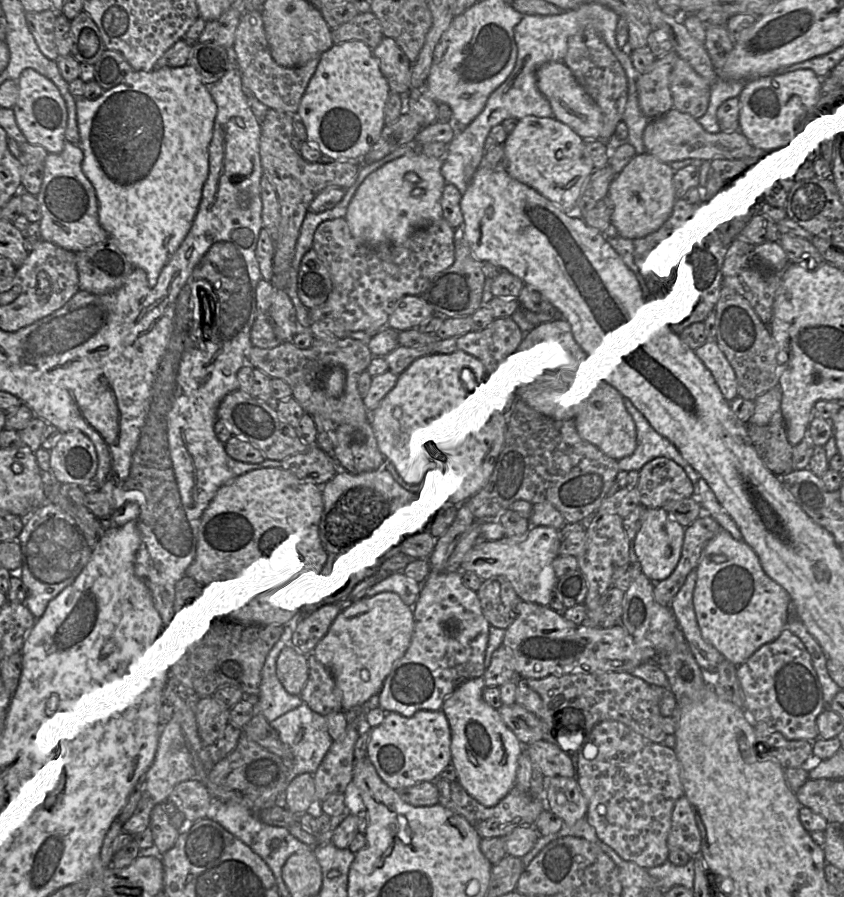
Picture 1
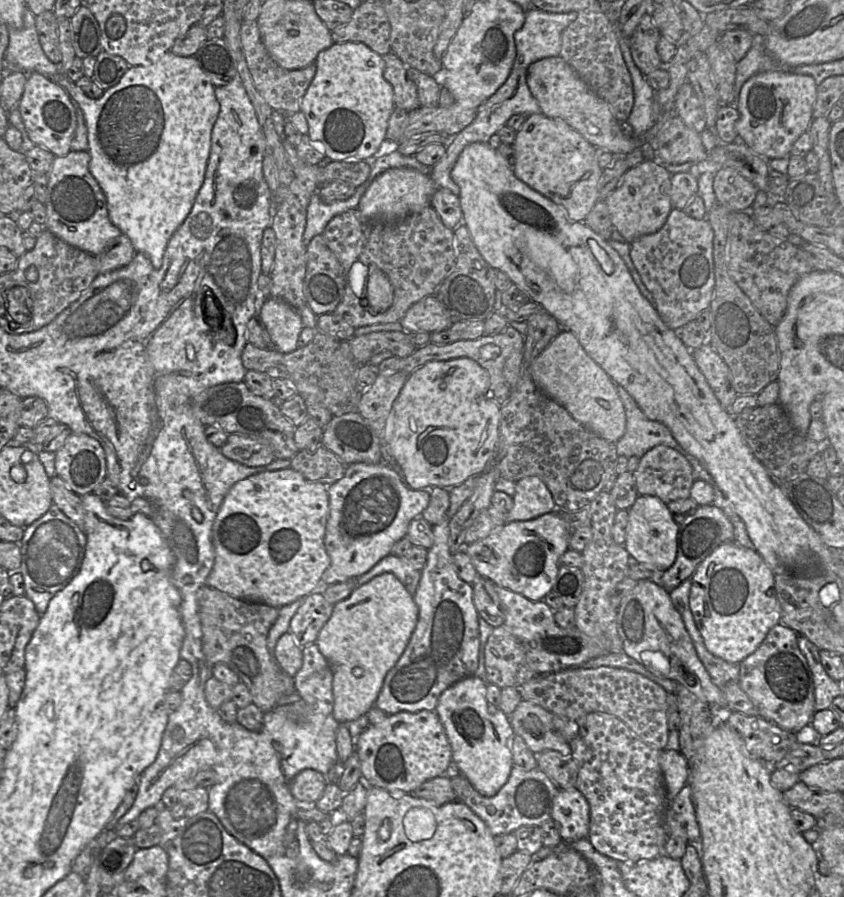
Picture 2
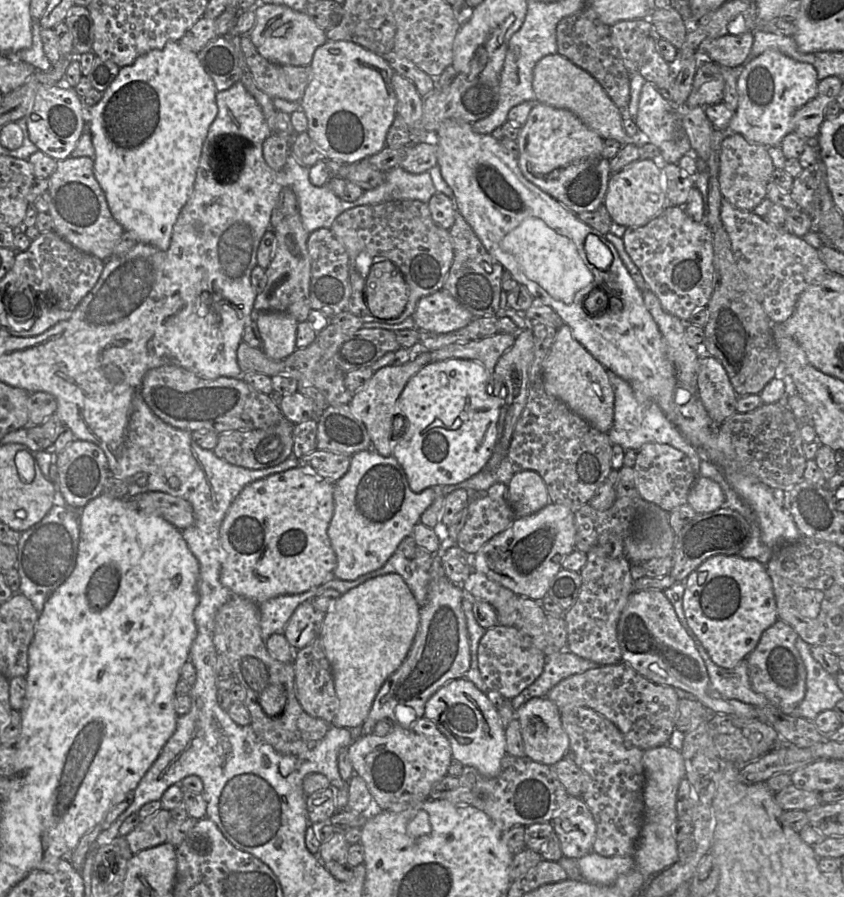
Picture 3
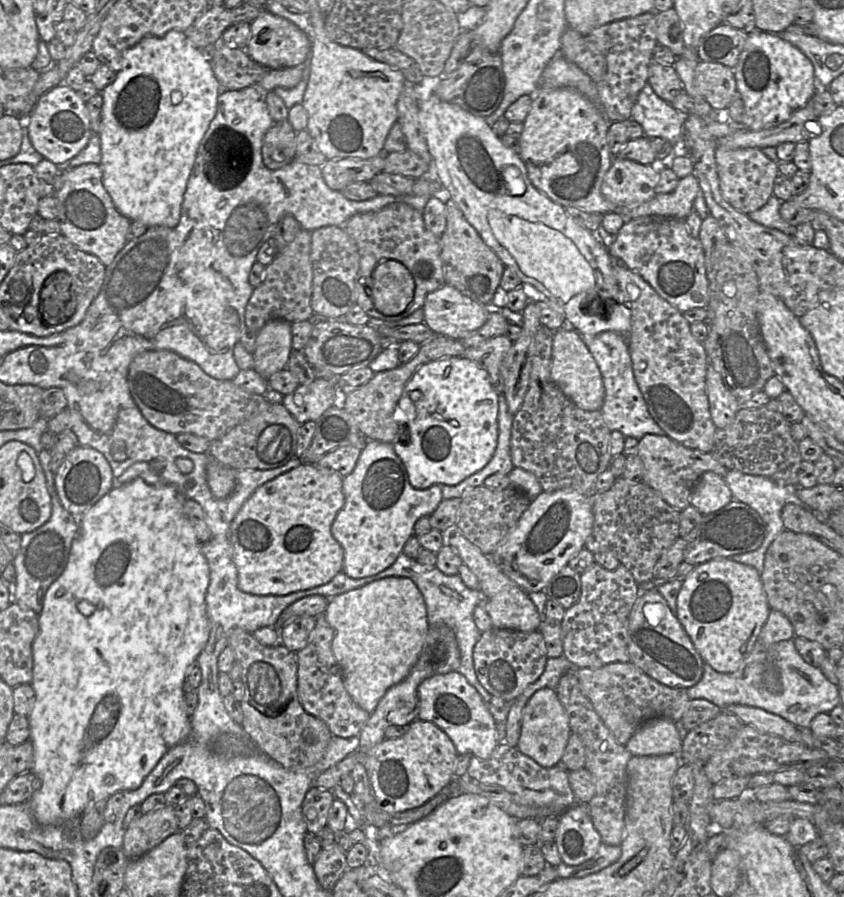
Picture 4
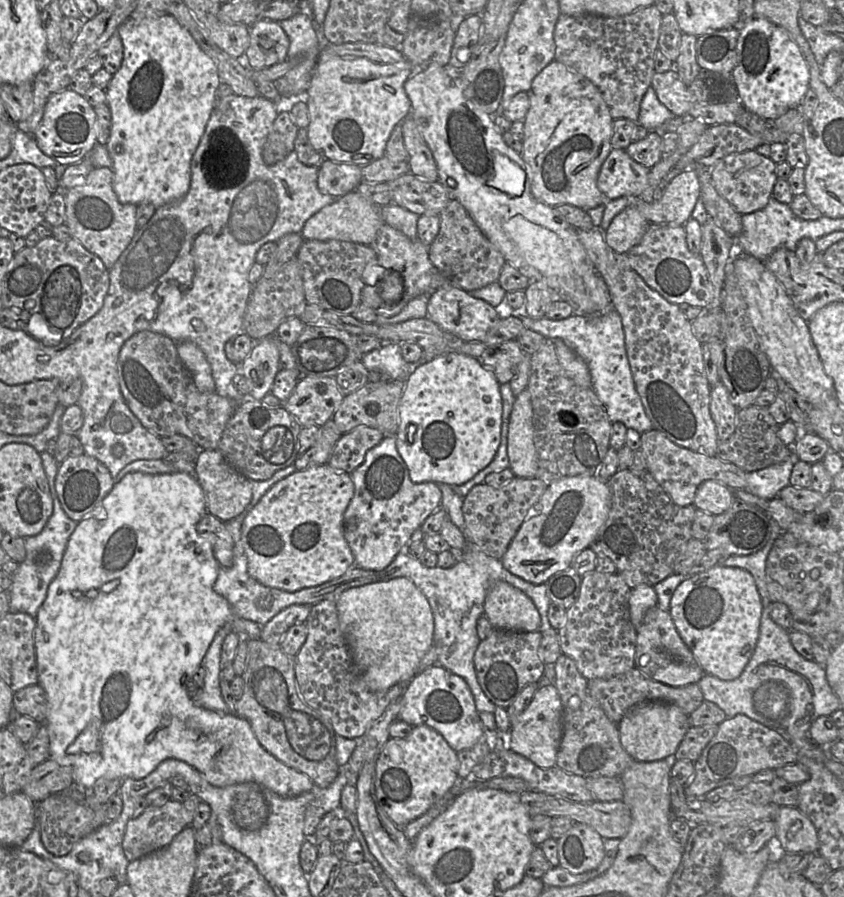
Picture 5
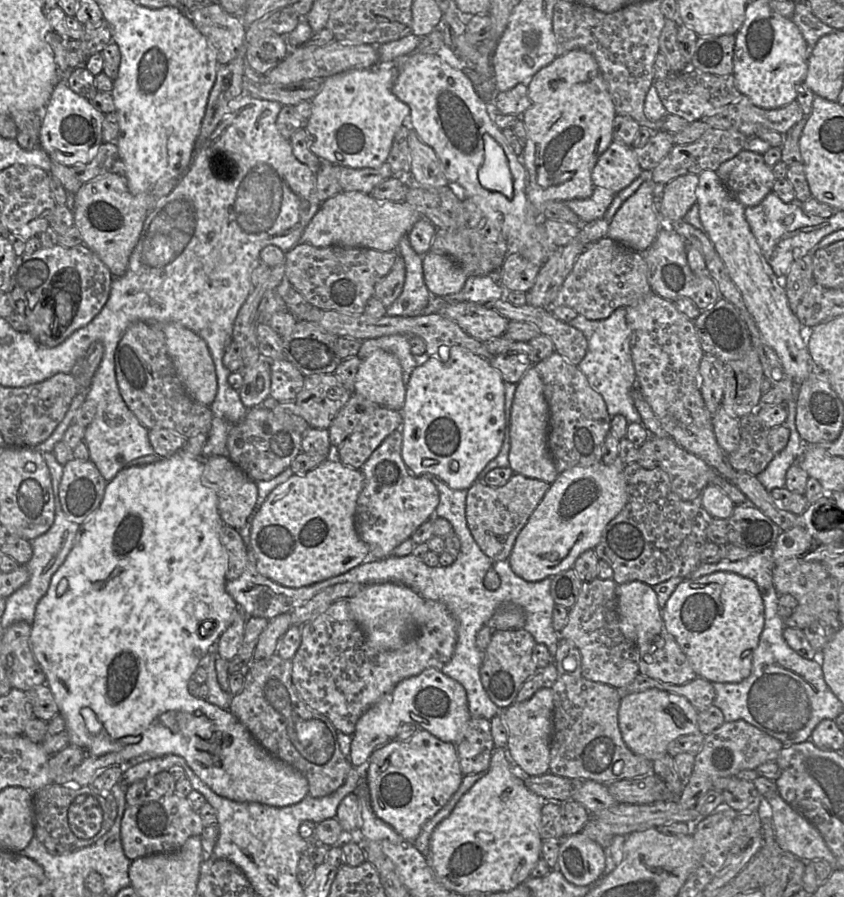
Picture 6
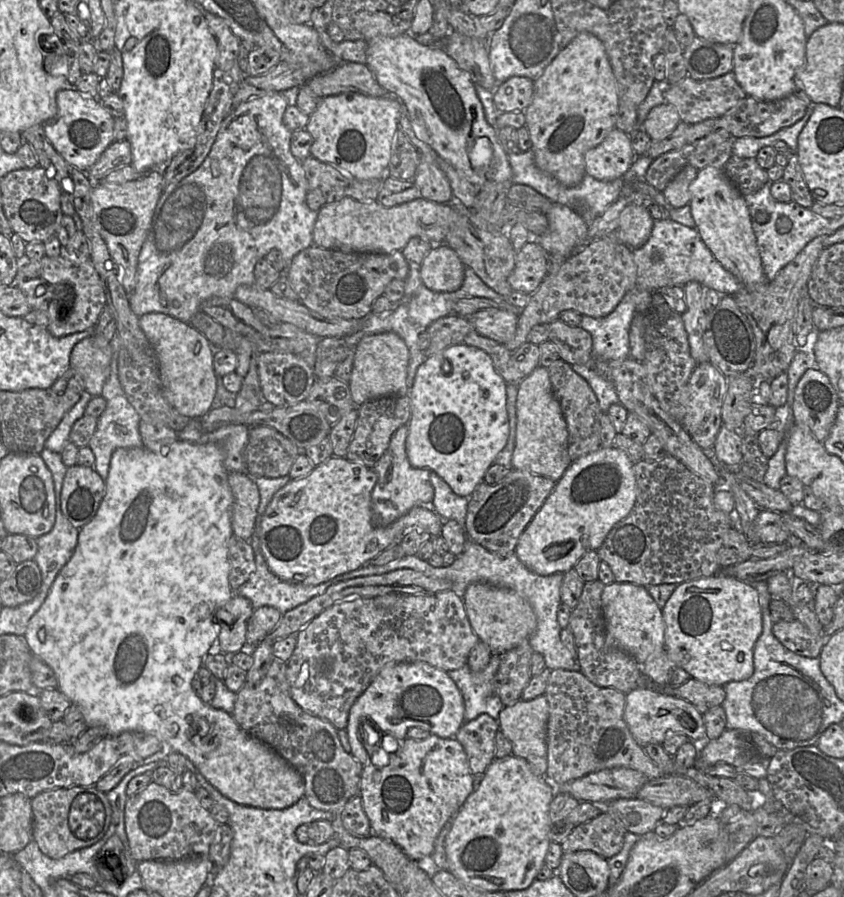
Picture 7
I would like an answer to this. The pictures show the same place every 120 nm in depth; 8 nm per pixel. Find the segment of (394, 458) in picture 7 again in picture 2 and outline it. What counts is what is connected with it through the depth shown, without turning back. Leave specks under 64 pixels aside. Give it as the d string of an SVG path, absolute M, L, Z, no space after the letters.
M383 462L347 465L342 479L328 486L329 516L324 544L330 565L322 575L323 585L354 580L391 553L393 545L407 536L410 522L422 515L430 501L426 490L413 490Z

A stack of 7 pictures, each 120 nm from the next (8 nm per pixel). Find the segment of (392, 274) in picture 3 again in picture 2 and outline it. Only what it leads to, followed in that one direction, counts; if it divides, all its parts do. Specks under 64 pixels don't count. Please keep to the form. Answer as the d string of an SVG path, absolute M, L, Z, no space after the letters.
M374 264L368 266L366 298L377 313L387 311L394 301L394 289L388 276Z

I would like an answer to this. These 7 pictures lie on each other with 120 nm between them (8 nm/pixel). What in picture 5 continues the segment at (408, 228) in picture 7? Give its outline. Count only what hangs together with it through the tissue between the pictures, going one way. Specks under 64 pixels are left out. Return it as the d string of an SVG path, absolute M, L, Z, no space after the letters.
M353 190L337 198L333 203L323 207L310 217L300 232L306 240L340 240L363 245L371 245L375 240L380 227L384 224L381 217L381 207L368 198Z

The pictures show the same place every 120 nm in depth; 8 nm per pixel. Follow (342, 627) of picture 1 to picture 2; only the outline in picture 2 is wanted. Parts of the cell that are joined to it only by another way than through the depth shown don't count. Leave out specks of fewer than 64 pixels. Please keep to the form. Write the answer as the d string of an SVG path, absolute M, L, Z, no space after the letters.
M383 573L357 586L344 600L334 604L331 617L320 630L317 644L333 673L333 717L339 723L353 721L375 705L387 673L406 649L417 625L418 607L412 596L393 573Z

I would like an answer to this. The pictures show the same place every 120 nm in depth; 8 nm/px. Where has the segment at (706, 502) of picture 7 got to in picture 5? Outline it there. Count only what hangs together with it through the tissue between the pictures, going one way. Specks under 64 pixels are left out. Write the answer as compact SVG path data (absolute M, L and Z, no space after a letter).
M630 469L618 470L608 481L611 491L611 507L608 517L599 529L590 548L597 556L606 556L615 564L618 573L631 588L646 584L654 586L674 573L674 562L686 543L692 539L692 524L696 507L676 505L648 472L635 475Z

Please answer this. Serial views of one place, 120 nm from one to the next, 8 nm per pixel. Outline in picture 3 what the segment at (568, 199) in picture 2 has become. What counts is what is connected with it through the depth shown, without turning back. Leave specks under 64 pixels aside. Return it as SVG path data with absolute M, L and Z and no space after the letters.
M535 103L516 141L519 148L518 165L529 182L575 214L596 211L604 204L610 179L609 160L603 156L604 140L572 112Z

